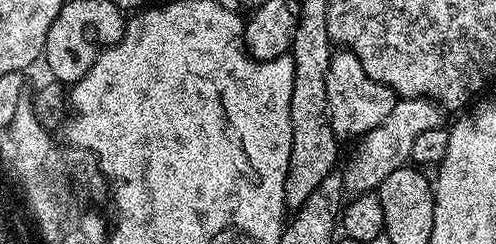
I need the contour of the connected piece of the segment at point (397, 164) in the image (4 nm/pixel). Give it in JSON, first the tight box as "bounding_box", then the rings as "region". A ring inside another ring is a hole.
{"bounding_box":[343,99,442,196],"region":[[[402,99],[394,102],[391,113],[380,123],[375,125],[365,135],[360,136],[357,153],[349,164],[343,167],[343,187],[350,196],[362,195],[365,191],[377,191],[395,173],[395,169],[406,166],[411,160],[411,148],[421,134],[427,129],[442,126],[442,108],[432,99]]]}

